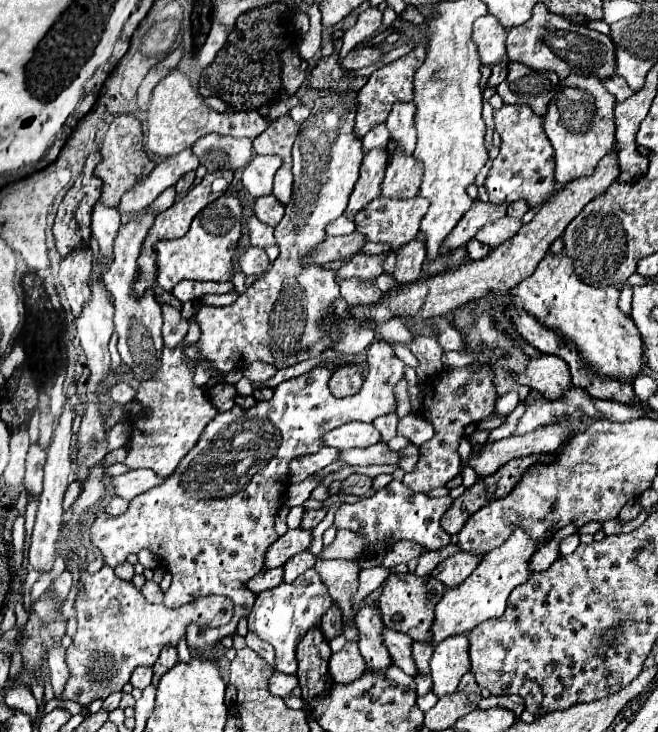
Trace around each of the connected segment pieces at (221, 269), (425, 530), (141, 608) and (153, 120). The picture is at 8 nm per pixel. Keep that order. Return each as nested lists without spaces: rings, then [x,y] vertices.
[[[220,196],[210,206],[206,206],[192,222],[188,234],[184,234],[178,240],[158,240],[154,244],[156,252],[156,282],[166,292],[172,292],[172,288],[182,280],[230,280],[234,274],[232,268],[232,256],[236,252],[236,244],[242,234],[242,204],[234,196]]]
[[[392,480],[386,484],[380,492],[376,492],[372,498],[358,500],[354,504],[342,504],[340,510],[336,512],[334,526],[336,528],[348,528],[352,532],[362,532],[368,538],[368,546],[374,546],[382,540],[388,542],[398,542],[398,540],[414,540],[428,550],[432,546],[448,546],[450,536],[438,528],[438,520],[442,518],[442,512],[450,508],[452,498],[442,496],[442,498],[430,498],[426,494],[418,494],[410,490],[402,480]]]
[[[110,566],[96,574],[80,572],[82,592],[74,600],[78,628],[72,644],[66,648],[66,664],[70,678],[62,690],[62,700],[74,700],[88,706],[98,698],[108,698],[128,684],[130,674],[138,666],[152,666],[158,660],[160,648],[176,646],[186,634],[186,624],[228,624],[234,604],[222,596],[206,596],[184,608],[166,608],[164,604],[150,604],[132,582],[120,580]]]
[[[172,70],[168,72],[158,86],[152,92],[150,108],[148,108],[148,140],[146,148],[162,158],[174,156],[186,148],[190,148],[198,138],[216,132],[220,136],[246,136],[246,138],[256,138],[260,136],[270,122],[260,116],[258,110],[248,110],[248,112],[228,112],[228,114],[218,114],[210,106],[204,104],[204,100],[198,98],[194,92],[190,80],[186,74]]]

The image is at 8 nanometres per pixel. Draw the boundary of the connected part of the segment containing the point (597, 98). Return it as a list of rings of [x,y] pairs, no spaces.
[[[570,74],[560,78],[558,90],[544,114],[544,130],[556,150],[556,182],[568,184],[578,176],[590,176],[598,160],[612,152],[614,138],[614,104],[616,98],[602,86],[598,76]]]

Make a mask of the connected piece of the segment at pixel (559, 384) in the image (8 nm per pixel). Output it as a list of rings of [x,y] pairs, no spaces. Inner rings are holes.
[[[552,354],[530,358],[530,364],[526,364],[522,374],[514,372],[514,382],[538,390],[548,400],[562,396],[562,390],[572,386],[568,364]]]

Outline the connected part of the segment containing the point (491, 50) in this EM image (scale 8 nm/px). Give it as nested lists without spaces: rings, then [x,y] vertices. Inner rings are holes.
[[[486,14],[474,22],[472,34],[482,64],[498,64],[506,58],[506,30],[500,26],[496,16]]]

